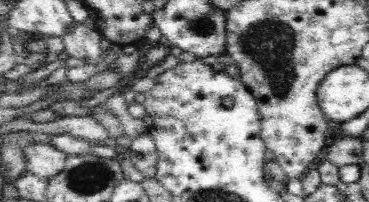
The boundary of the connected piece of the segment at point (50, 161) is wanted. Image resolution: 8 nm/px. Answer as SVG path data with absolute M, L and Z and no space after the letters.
M35 142L24 147L22 157L26 171L39 179L49 179L64 167L68 155L50 143Z

